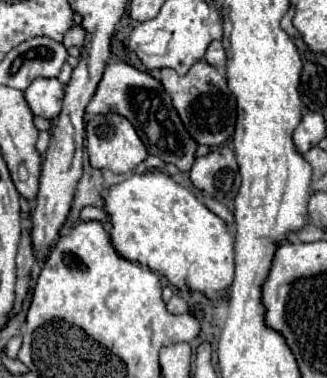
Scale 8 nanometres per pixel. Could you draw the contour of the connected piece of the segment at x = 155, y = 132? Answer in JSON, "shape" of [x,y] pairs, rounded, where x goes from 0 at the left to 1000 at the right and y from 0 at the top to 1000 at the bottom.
{"shape":[[[346,164],[321,175],[315,206],[266,275],[266,302],[327,302],[358,296],[376,302],[419,344],[425,365],[437,370],[456,407],[492,418],[498,429],[535,434],[547,450],[584,450],[584,434],[596,423],[596,392],[602,376],[560,344],[560,328],[547,323],[547,307],[535,302],[535,286],[523,275],[517,249],[498,238],[492,217],[468,206],[450,190],[431,190],[382,164]]]}

